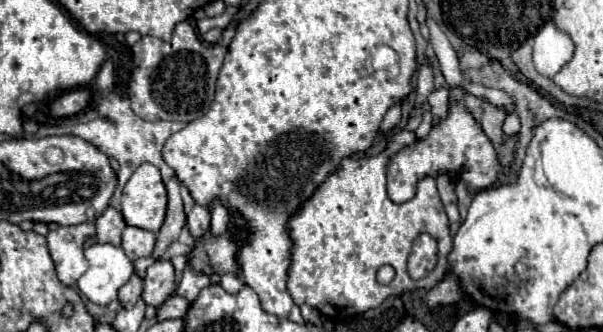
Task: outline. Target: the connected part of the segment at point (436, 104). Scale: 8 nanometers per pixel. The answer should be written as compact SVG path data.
M447 86L435 88L435 90L427 96L427 102L429 102L431 112L433 112L433 122L439 122L441 118L447 116L447 100L449 100L449 88L447 88Z

